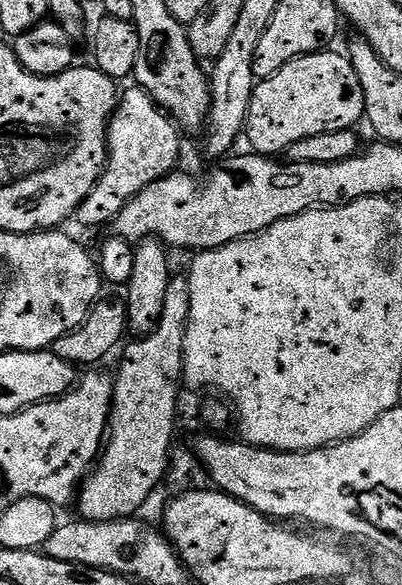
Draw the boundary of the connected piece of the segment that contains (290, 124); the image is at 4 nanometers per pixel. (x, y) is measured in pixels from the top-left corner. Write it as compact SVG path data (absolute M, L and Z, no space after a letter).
M332 51L312 52L309 56L300 56L298 59L289 62L286 66L282 66L282 70L278 70L278 74L274 74L270 78L257 83L250 98L250 110L248 111L248 123L246 125L246 140L248 136L248 144L252 147L249 149L255 155L276 158L281 154L287 153L288 148L294 146L294 142L302 142L302 138L314 138L314 134L330 134L338 130L352 130L357 127L356 123L361 123L364 120L364 99L362 98L362 85L358 83L358 74L354 74L354 66L348 60L347 55L340 53L339 56L338 53Z

